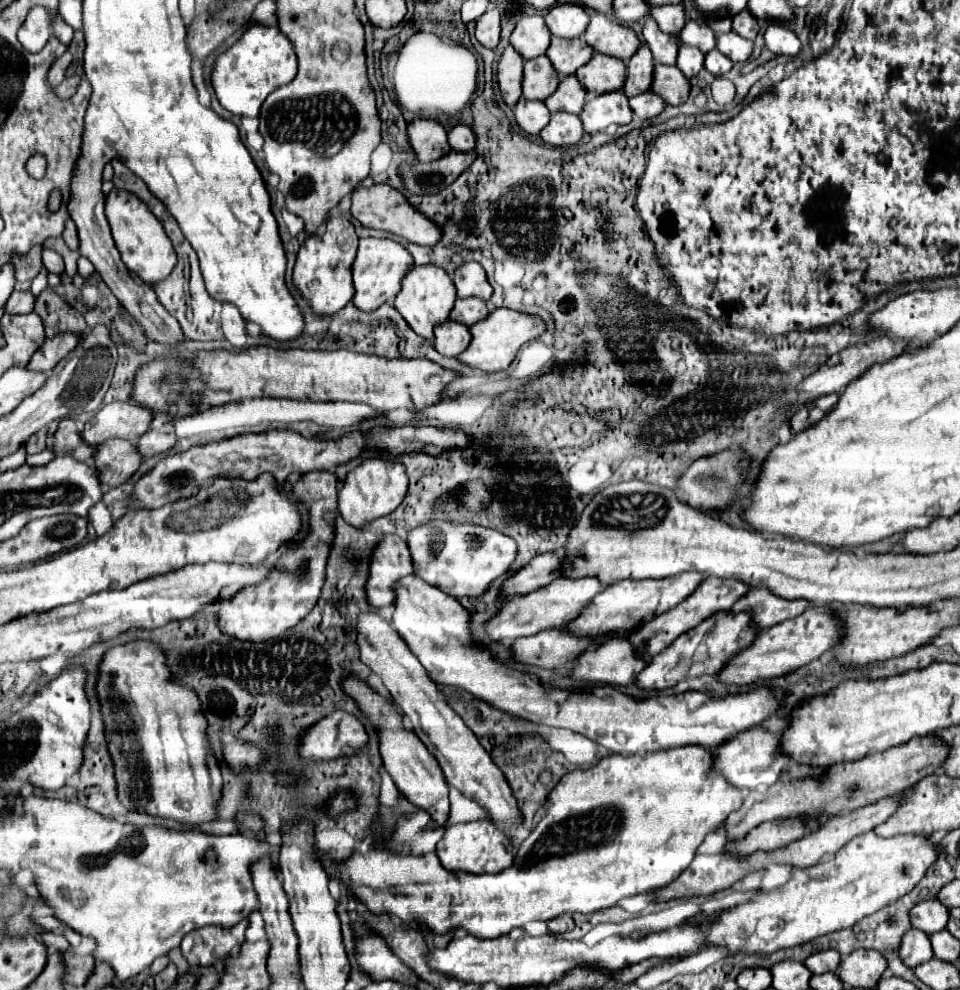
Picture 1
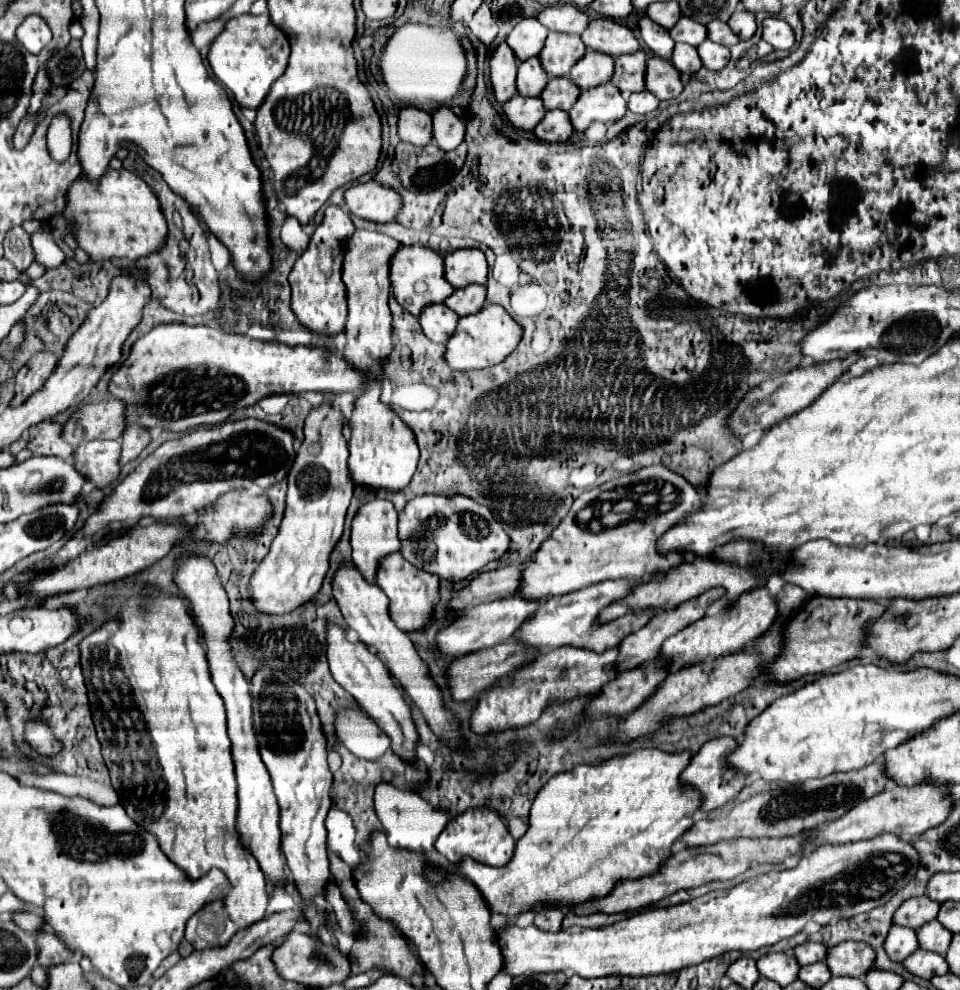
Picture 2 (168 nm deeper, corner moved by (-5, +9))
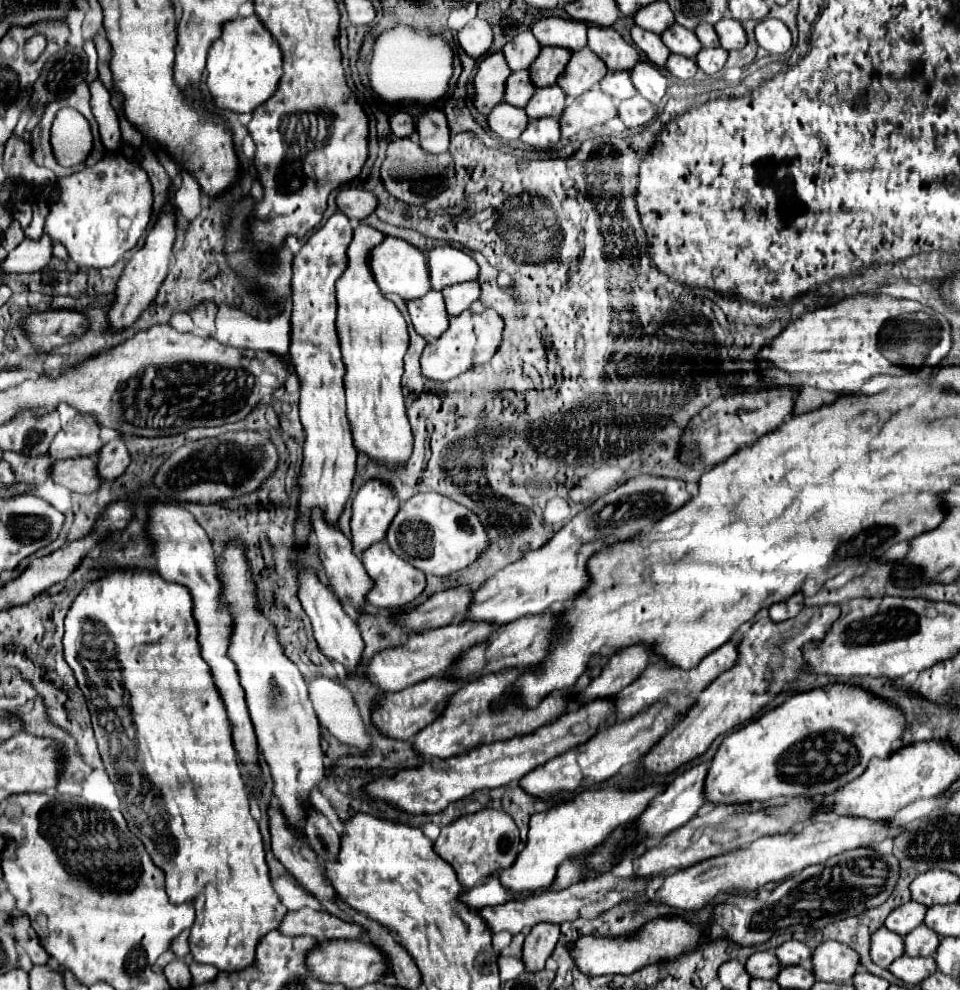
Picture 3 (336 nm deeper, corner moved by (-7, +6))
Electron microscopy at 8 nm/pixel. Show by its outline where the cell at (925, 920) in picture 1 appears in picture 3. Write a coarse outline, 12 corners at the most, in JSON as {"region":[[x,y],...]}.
{"region":[[907,901],[885,927],[901,937],[923,923],[927,907]]}

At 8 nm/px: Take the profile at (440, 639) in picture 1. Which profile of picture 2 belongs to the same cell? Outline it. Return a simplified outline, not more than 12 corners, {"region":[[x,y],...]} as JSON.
{"region":[[401,554],[383,558],[377,584],[405,634],[429,628],[441,600],[435,574]]}

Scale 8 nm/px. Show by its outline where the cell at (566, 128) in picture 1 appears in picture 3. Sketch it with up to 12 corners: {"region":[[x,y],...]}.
{"region":[[551,117],[533,119],[521,141],[533,149],[553,149],[561,139]]}

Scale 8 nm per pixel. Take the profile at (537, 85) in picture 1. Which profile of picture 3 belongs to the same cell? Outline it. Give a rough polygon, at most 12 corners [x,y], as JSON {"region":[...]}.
{"region":[[515,71],[503,101],[523,109],[535,87],[529,71]]}

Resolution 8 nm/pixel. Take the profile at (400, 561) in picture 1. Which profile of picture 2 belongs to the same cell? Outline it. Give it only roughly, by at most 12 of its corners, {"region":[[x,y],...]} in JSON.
{"region":[[373,500],[353,518],[353,562],[375,582],[399,552],[397,512]]}

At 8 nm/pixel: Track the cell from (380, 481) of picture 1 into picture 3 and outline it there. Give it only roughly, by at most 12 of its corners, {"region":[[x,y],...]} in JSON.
{"region":[[357,225],[337,281],[337,335],[357,451],[403,463],[407,323]]}

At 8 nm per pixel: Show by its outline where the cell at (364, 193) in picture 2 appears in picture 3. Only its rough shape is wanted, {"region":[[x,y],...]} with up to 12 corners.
{"region":[[345,187],[337,207],[351,221],[375,211],[377,199],[363,187]]}

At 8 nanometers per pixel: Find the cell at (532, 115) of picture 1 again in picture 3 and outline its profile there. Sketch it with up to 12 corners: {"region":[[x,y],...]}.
{"region":[[499,103],[487,125],[499,139],[515,141],[527,125],[523,109]]}

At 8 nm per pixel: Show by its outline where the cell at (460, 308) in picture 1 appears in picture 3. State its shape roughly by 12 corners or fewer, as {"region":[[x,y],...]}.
{"region":[[477,281],[449,285],[443,291],[447,313],[467,311],[481,295]]}

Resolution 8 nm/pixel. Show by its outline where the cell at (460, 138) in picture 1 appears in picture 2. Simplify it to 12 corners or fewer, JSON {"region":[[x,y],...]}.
{"region":[[443,106],[433,112],[433,136],[441,150],[465,140],[465,122]]}

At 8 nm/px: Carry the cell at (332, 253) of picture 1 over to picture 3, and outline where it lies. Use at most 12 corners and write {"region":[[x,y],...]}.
{"region":[[335,213],[293,259],[289,359],[311,507],[335,525],[357,449],[345,413],[335,281],[353,225]]}

